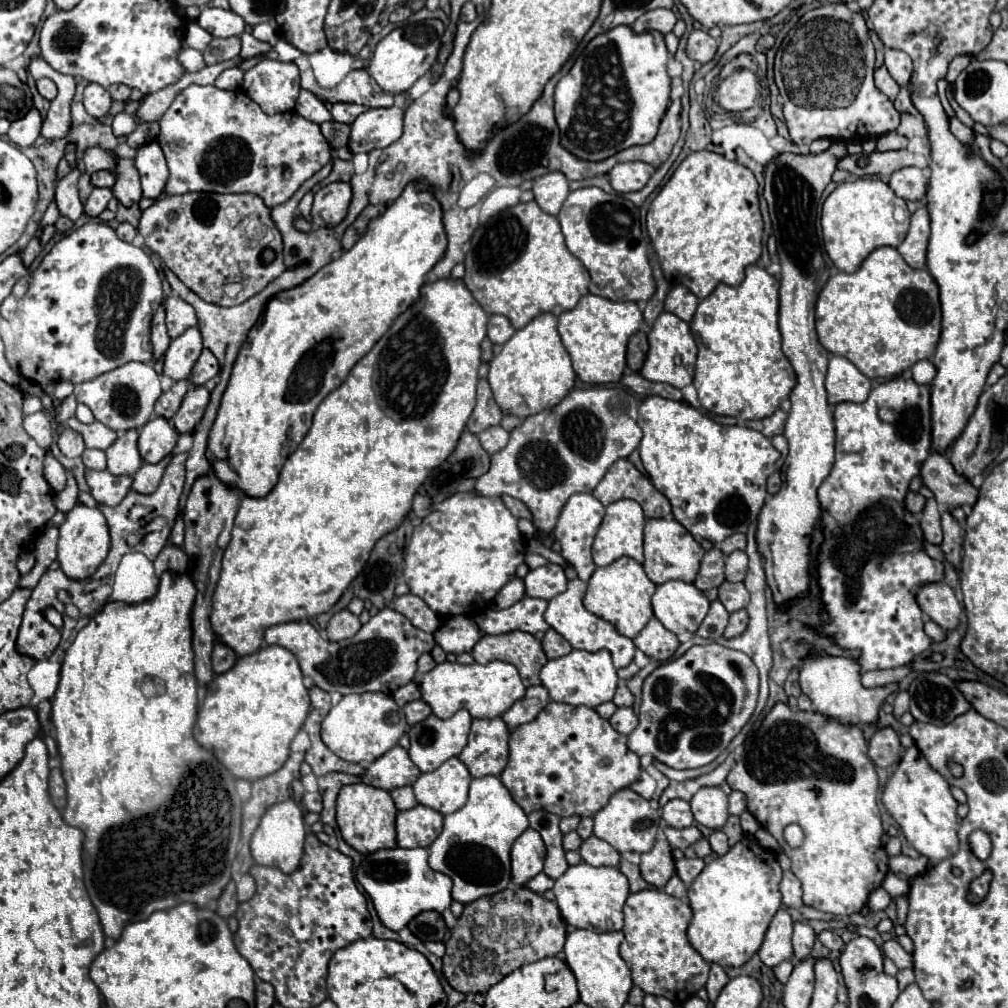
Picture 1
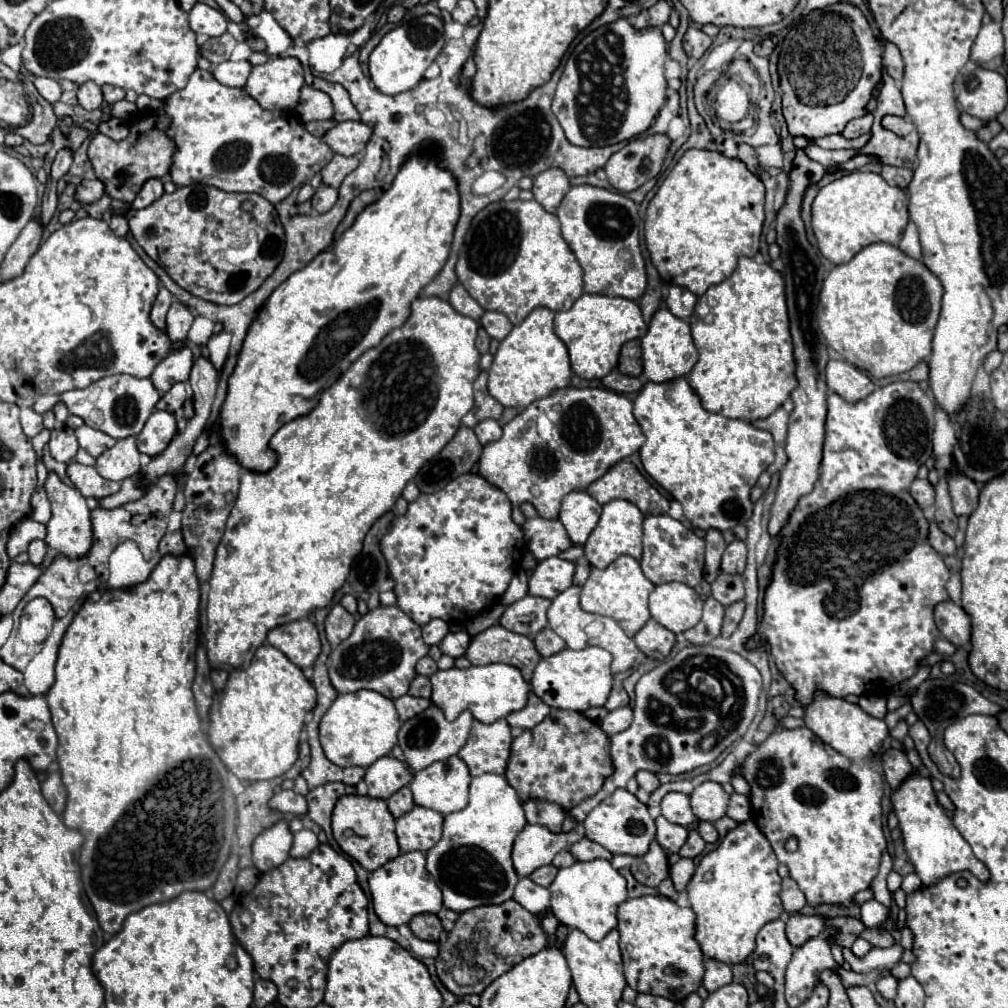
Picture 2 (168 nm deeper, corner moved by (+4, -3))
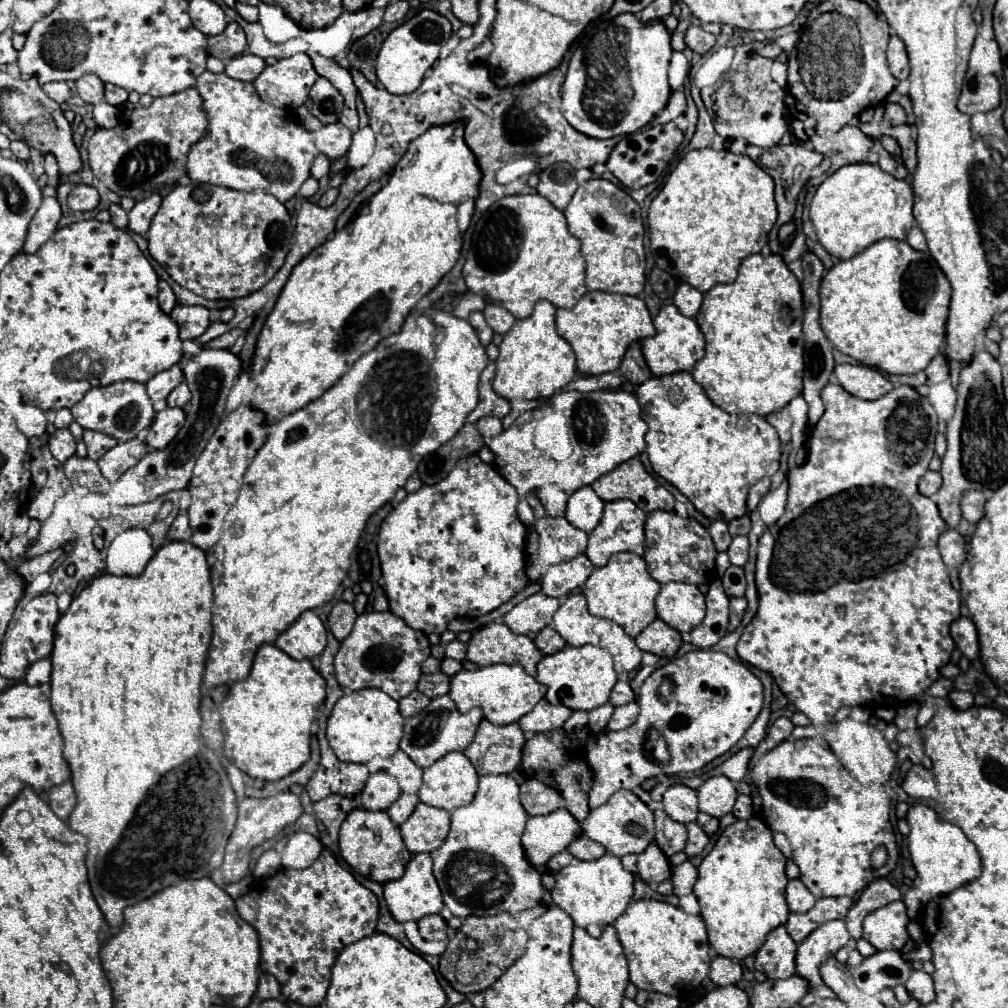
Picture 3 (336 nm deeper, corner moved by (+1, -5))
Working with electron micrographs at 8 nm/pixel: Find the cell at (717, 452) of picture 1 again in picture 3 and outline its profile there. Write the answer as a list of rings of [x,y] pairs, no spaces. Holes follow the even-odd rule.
[[[688,372],[650,378],[638,388],[636,396],[642,408],[642,420],[648,424],[646,454],[650,458],[652,470],[678,488],[708,520],[732,522],[734,518],[746,516],[748,488],[766,474],[770,462],[780,460],[782,456],[778,432],[756,414],[728,414],[714,406],[704,388],[694,382]]]

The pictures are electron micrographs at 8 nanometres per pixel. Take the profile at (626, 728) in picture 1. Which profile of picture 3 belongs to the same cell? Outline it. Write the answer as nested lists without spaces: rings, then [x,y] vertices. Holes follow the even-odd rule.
[[[630,702],[630,704],[624,704],[624,706],[618,706],[606,726],[606,730],[624,730],[628,728],[630,724],[634,724],[638,716],[638,706],[636,702]]]

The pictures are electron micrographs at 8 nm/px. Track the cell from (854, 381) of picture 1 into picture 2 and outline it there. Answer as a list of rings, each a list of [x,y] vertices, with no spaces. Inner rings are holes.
[[[831,360],[827,364],[827,386],[847,402],[859,402],[875,390],[871,378],[845,360]]]

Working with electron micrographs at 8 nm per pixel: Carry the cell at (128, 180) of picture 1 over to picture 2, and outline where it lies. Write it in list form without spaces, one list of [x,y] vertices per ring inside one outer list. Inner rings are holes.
[[[163,104],[153,110],[149,116],[137,116],[127,122],[129,136],[125,140],[115,142],[113,138],[97,132],[87,148],[89,162],[95,170],[95,176],[105,184],[105,190],[111,198],[133,202],[137,196],[137,188],[141,188],[151,178],[165,178],[169,174],[169,168],[173,164],[173,154],[177,152],[177,146],[173,138],[167,134],[171,120],[163,112]],[[155,164],[155,166],[145,166]]]

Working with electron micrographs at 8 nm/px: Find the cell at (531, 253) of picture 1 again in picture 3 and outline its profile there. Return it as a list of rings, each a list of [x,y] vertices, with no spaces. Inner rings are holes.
[[[516,194],[496,200],[482,214],[462,268],[462,278],[468,290],[480,294],[482,298],[488,298],[500,308],[506,308],[516,320],[530,316],[538,300],[546,300],[556,308],[574,308],[574,304],[586,294],[584,276],[586,262],[580,254],[580,240],[566,230],[564,214],[540,194]]]

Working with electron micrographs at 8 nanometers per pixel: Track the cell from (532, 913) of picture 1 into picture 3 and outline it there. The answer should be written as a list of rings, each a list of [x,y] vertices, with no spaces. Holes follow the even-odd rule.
[[[502,912],[498,916],[468,916],[456,938],[450,940],[446,952],[440,956],[440,974],[462,994],[482,992],[498,980],[524,952],[530,934],[516,922],[514,916]]]

